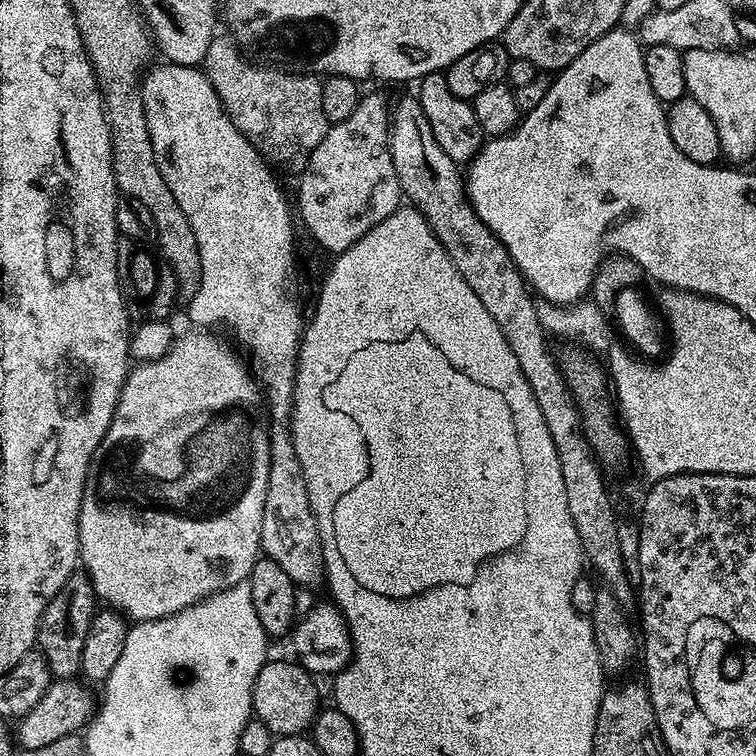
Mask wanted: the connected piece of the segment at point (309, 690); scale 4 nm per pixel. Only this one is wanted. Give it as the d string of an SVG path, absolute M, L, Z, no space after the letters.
M269 659L262 670L258 670L258 678L254 678L252 714L272 731L273 737L307 733L322 707L320 692L312 681L315 680L313 673L307 672L301 664L288 660Z

